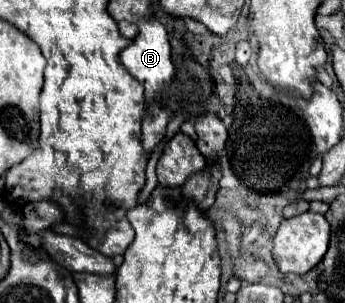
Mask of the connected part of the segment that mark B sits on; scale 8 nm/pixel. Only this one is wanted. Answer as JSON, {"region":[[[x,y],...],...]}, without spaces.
{"region":[[[147,19],[147,21],[139,23],[139,35],[133,39],[133,45],[129,45],[121,53],[121,63],[129,69],[129,73],[133,73],[133,77],[137,77],[139,83],[143,83],[145,99],[155,101],[159,97],[159,89],[165,83],[169,83],[175,75],[175,67],[171,63],[171,47],[169,47],[167,31],[159,23],[159,19]]]}

